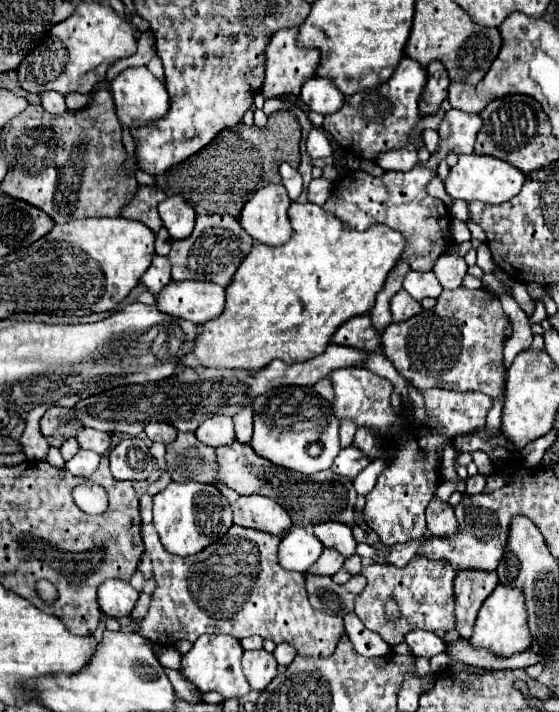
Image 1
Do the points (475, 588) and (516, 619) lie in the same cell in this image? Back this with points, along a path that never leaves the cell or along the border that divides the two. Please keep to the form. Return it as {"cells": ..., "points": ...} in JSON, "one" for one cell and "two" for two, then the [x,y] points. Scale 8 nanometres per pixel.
{"cells":"two","points":[[468,638],[473,636],[474,626],[481,605],[489,598],[489,595],[492,595],[495,587],[500,582]]}

